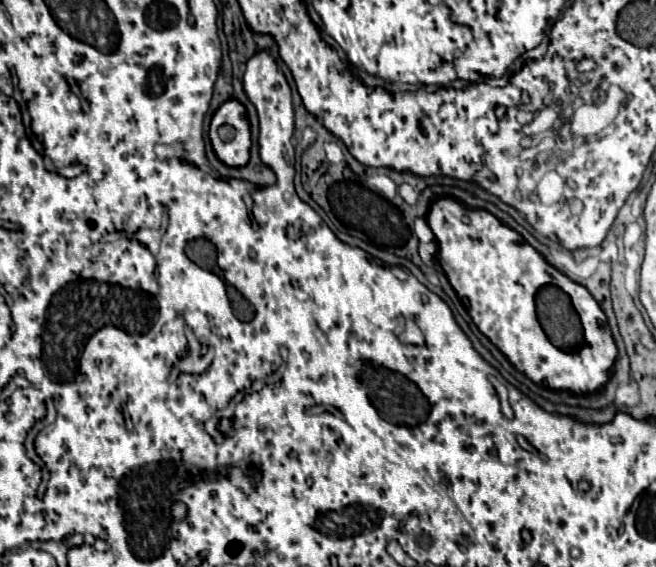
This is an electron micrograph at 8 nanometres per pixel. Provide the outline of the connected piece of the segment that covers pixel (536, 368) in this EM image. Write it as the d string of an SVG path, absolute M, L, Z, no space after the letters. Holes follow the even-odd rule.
M437 199L429 209L427 225L435 233L439 245L437 263L445 271L455 293L469 299L473 323L515 369L523 371L539 387L571 391L575 395L605 389L617 361L617 347L603 309L583 285L551 267L517 231L483 209L467 209L453 199ZM559 287L565 287L565 293L561 293ZM577 313L583 313L583 325ZM583 329L589 329L589 343L583 337ZM579 347L583 347L579 353L565 353Z

